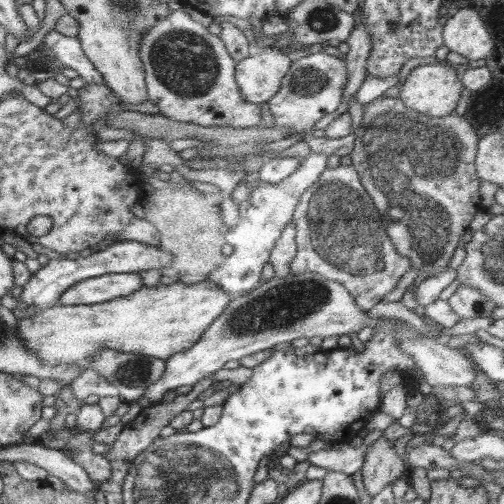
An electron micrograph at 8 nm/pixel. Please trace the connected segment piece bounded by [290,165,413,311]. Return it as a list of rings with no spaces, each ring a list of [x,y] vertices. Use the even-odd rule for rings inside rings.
[[[352,165],[326,168],[318,180],[301,196],[293,213],[293,222],[297,231],[295,237],[297,252],[291,260],[290,273],[312,272],[325,280],[342,284],[362,310],[368,311],[381,302],[382,298],[390,294],[400,279],[413,268],[411,259],[401,256],[387,236],[382,216],[375,208],[370,195],[365,192],[360,177]]]

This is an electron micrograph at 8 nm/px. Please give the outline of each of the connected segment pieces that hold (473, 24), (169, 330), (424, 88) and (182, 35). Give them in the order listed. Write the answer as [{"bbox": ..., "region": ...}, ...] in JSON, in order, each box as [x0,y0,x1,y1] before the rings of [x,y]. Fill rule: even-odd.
[{"bbox":[443,8,493,60],"region":[[[460,8],[443,26],[443,41],[450,51],[468,60],[482,60],[493,52],[493,38],[476,10]]]},{"bbox":[18,272,234,370],"region":[[[132,272],[82,280],[62,292],[58,305],[39,309],[34,316],[18,319],[19,336],[27,350],[34,351],[42,359],[42,366],[66,362],[80,365],[86,370],[99,348],[140,353],[166,361],[172,354],[191,350],[234,297],[226,294],[220,285],[208,281],[186,285],[178,280],[172,284],[160,283],[151,287],[143,286],[142,283],[141,273]]]},{"bbox":[397,65,465,117],"region":[[[419,65],[411,70],[397,97],[411,110],[434,117],[455,112],[465,86],[448,65]]]},{"bbox":[140,9,263,128],"region":[[[170,9],[166,17],[158,19],[148,31],[142,33],[140,58],[145,70],[148,98],[162,116],[204,127],[248,128],[263,124],[259,104],[246,101],[240,91],[235,75],[237,61],[226,50],[220,35],[209,32],[208,27],[193,20],[183,9]]]}]

